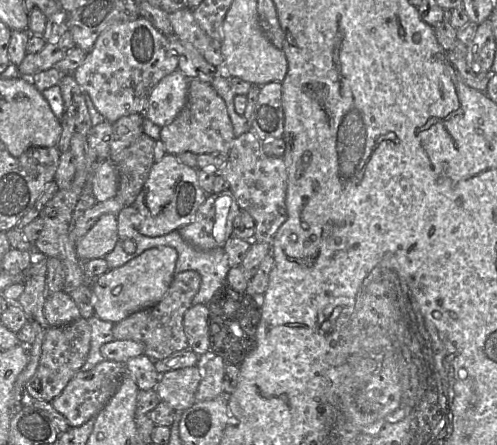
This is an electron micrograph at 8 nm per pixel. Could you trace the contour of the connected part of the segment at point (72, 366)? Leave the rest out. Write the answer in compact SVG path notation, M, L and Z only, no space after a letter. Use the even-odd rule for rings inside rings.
M79 318L67 325L47 329L37 371L27 383L27 400L52 402L65 389L86 363L91 342L91 328L87 319Z

